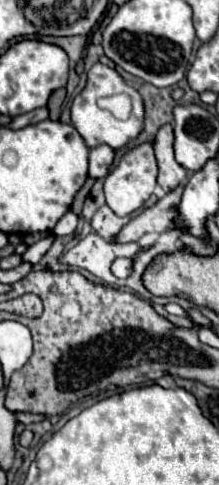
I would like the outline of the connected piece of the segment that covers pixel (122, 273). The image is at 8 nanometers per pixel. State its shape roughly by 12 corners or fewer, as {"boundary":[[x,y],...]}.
{"boundary":[[116,259],[112,273],[118,279],[126,279],[132,273],[132,259]]}

